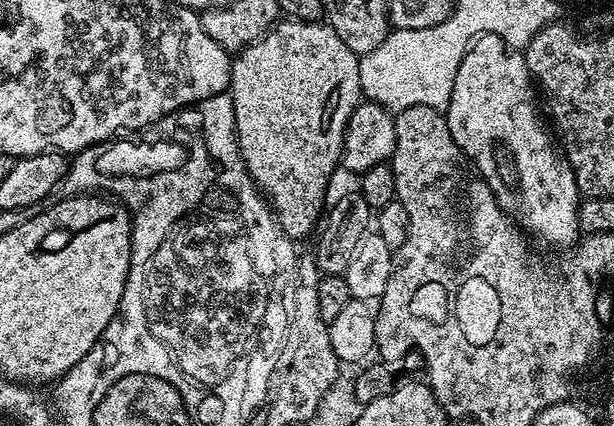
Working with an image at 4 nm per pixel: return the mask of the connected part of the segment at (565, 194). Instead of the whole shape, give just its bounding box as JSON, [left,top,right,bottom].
[445,35,581,248]

